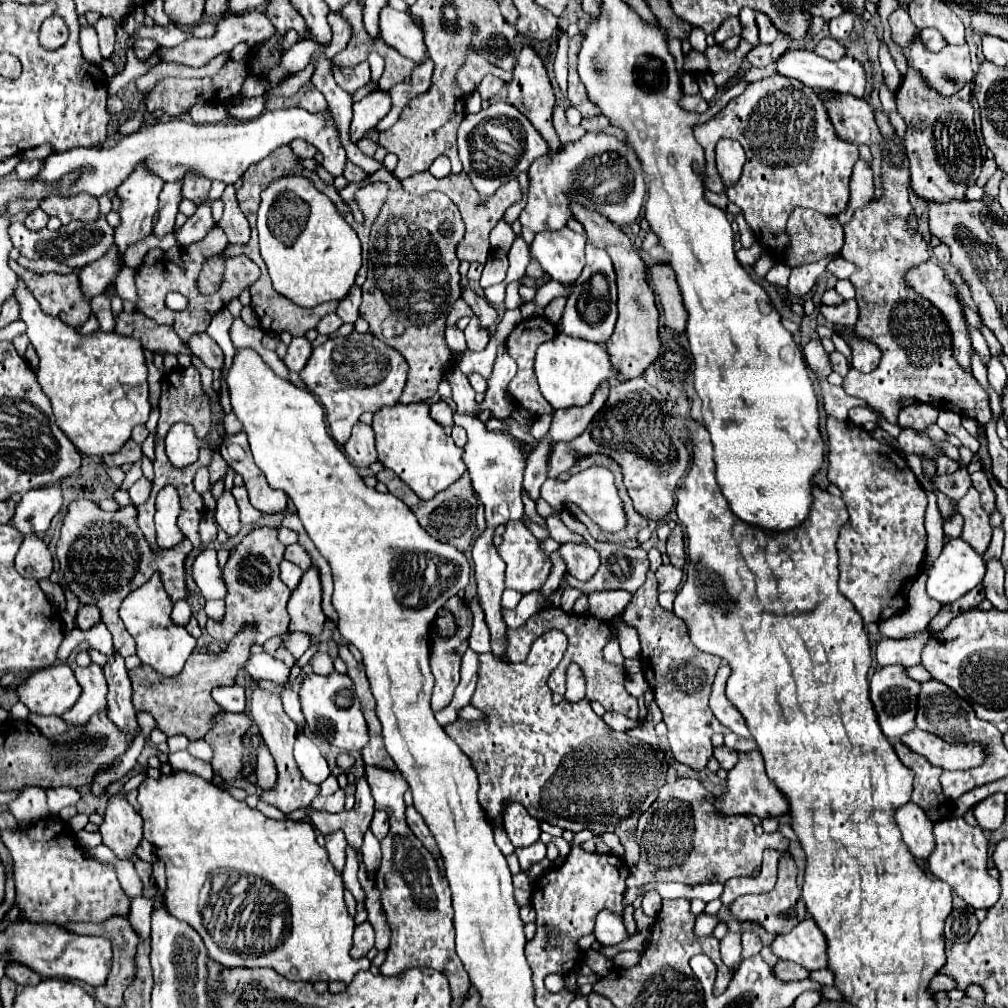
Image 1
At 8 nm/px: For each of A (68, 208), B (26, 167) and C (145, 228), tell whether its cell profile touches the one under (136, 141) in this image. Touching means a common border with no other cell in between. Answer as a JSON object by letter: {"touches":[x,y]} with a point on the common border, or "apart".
{"A":{"touches":[83,193]},"B":{"touches":[41,169]},"C":{"touches":[147,167]}}

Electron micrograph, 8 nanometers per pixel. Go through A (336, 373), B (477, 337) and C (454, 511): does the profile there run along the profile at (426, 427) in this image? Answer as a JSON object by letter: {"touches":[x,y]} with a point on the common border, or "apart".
{"A":{"touches":[386,406]},"B":"apart","C":{"touches":[414,491]}}

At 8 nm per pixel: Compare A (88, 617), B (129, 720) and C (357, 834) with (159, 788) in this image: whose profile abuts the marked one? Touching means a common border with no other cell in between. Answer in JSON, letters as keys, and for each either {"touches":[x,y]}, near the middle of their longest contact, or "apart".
{"A":"apart","B":"apart","C":{"touches":[313,825]}}

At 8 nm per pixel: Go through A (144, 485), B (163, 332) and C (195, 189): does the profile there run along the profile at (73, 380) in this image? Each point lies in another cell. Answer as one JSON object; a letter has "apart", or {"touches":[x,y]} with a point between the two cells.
{"A":"apart","B":{"touches":[131,337]},"C":"apart"}

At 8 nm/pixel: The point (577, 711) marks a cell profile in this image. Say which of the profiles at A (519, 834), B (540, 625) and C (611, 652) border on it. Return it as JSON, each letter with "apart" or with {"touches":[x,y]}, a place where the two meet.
{"A":{"touches":[523,807]},"B":{"touches":[557,664]},"C":"apart"}

